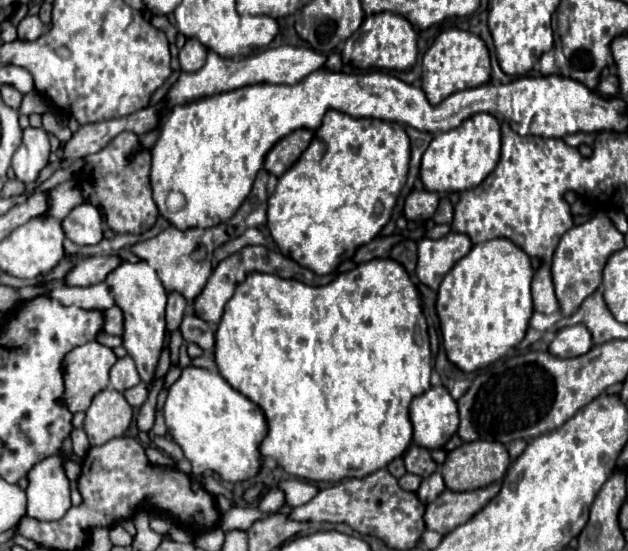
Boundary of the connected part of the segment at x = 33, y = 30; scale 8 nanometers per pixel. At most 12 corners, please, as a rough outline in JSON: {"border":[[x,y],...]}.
{"border":[[26,16],[18,24],[20,40],[36,40],[44,32],[38,16]]}

